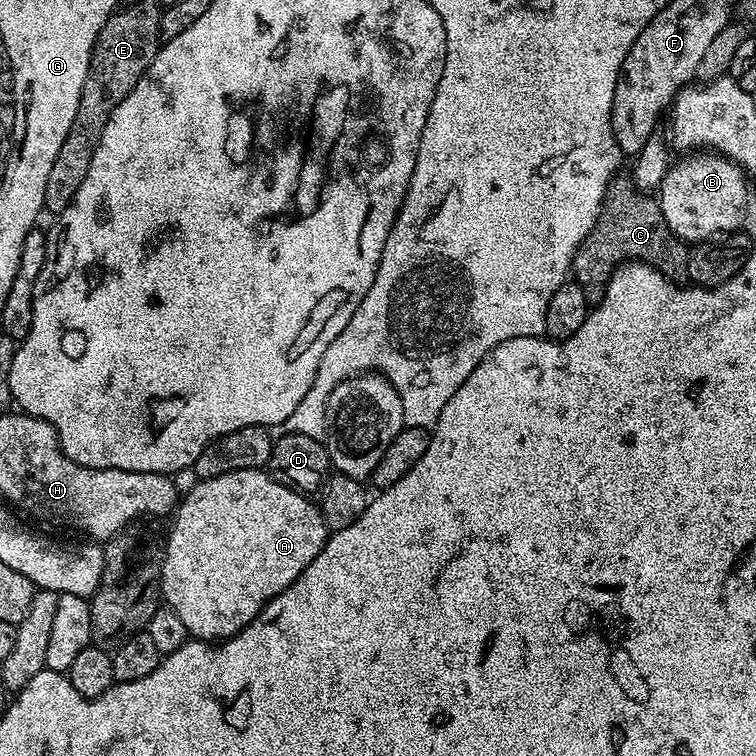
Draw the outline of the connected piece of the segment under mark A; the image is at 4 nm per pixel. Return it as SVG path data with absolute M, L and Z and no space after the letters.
M259 468L254 470L234 470L230 474L218 474L218 478L196 482L196 485L185 496L183 493L182 499L171 517L171 520L173 519L172 533L169 534L168 540L166 536L166 543L163 545L164 563L160 566L160 590L163 603L172 608L174 614L178 614L178 618L182 618L182 626L186 626L189 637L205 642L223 642L229 636L235 636L274 597L282 594L282 590L289 588L300 577L302 570L306 570L306 566L310 566L310 562L314 562L314 558L318 558L318 554L324 548L330 533L324 525L324 519L319 507L313 501L311 504L308 500L311 499L305 493L298 492L294 488L287 488L286 485L278 483L267 471Z

